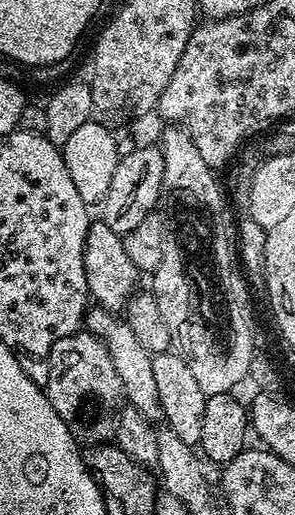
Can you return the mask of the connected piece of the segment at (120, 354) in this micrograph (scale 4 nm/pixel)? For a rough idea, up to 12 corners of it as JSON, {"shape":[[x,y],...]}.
{"shape":[[89,307],[84,328],[111,351],[130,406],[164,422],[153,354],[114,310]]}

